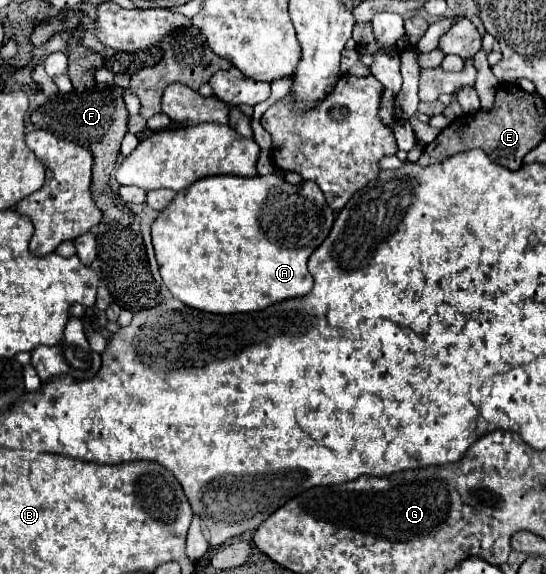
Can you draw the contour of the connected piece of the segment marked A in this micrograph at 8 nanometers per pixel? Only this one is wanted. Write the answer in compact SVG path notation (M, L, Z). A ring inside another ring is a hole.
M266 174L266 176L252 176L252 178L242 178L242 176L208 176L204 180L194 182L190 188L178 192L170 206L158 214L158 218L152 222L152 244L156 252L156 262L160 268L160 276L164 280L164 286L170 290L174 298L184 302L190 308L196 310L206 310L206 312L216 312L216 314L234 314L234 312L254 312L262 310L266 306L272 306L276 302L296 298L296 296L306 296L312 290L312 276L308 274L306 262L310 254L324 242L328 236L330 228L334 224L334 210L324 200L322 190L314 182L300 182L298 186L288 184L280 174Z

